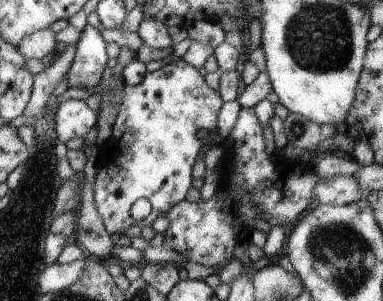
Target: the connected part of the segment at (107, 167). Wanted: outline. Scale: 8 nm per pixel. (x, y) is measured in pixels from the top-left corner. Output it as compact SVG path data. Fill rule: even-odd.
M182 59L171 61L156 71L146 73L137 85L123 87L119 122L112 125L112 133L101 149L102 158L96 165L93 194L98 214L111 235L116 232L124 233L130 226L141 229L151 226L156 218L165 216L169 208L186 198L186 193L192 186L192 166L205 151L199 134L206 131L210 136L218 135L218 113L224 104L218 91L210 88L198 69ZM140 198L146 198L150 202L152 213L147 218L136 221L130 215L130 208Z

